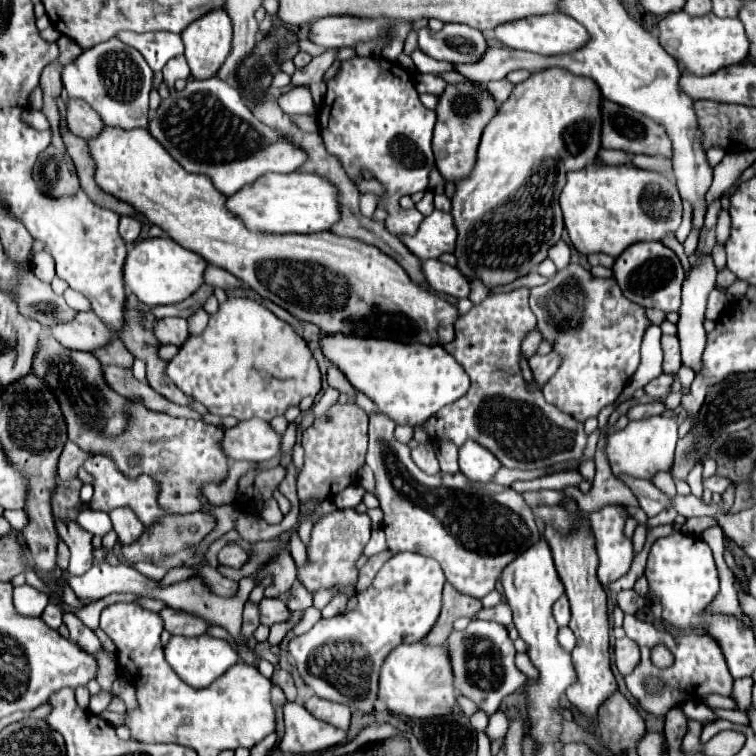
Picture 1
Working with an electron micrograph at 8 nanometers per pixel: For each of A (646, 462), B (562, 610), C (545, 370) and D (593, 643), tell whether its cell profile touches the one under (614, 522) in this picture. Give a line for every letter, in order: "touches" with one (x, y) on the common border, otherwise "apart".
A: apart
B: apart
C: apart
D: touches (597, 558)

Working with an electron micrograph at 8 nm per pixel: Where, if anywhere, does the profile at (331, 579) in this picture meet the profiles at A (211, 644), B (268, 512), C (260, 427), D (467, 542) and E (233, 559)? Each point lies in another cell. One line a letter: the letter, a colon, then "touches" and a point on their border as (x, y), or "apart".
A: apart
B: apart
C: apart
D: touches (357, 577)
E: apart

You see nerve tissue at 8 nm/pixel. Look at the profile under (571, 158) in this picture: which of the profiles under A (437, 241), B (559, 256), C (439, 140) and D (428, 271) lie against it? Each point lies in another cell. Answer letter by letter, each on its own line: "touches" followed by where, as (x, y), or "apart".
A: touches (456, 230)
B: touches (552, 246)
C: touches (478, 146)
D: touches (462, 274)

